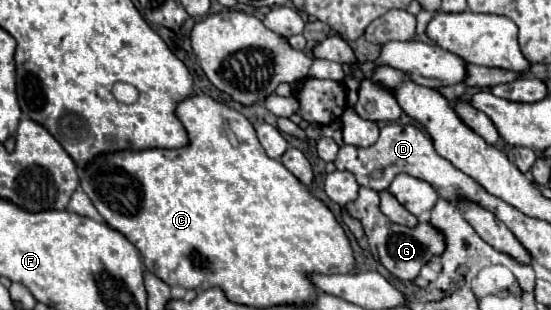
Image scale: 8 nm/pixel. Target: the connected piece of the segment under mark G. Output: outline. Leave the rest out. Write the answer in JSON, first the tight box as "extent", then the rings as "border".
{"extent":[346,187,446,281],"border":[[[360,187],[360,195],[358,199],[354,199],[352,203],[346,205],[348,213],[356,219],[360,219],[360,223],[364,225],[364,231],[368,235],[368,243],[370,249],[376,253],[376,259],[398,279],[402,281],[414,281],[420,273],[420,269],[432,259],[444,253],[446,249],[446,239],[442,235],[440,229],[436,229],[432,223],[418,223],[416,227],[404,227],[404,225],[396,225],[392,223],[382,211],[380,211],[380,197],[374,189],[368,187]]]}

